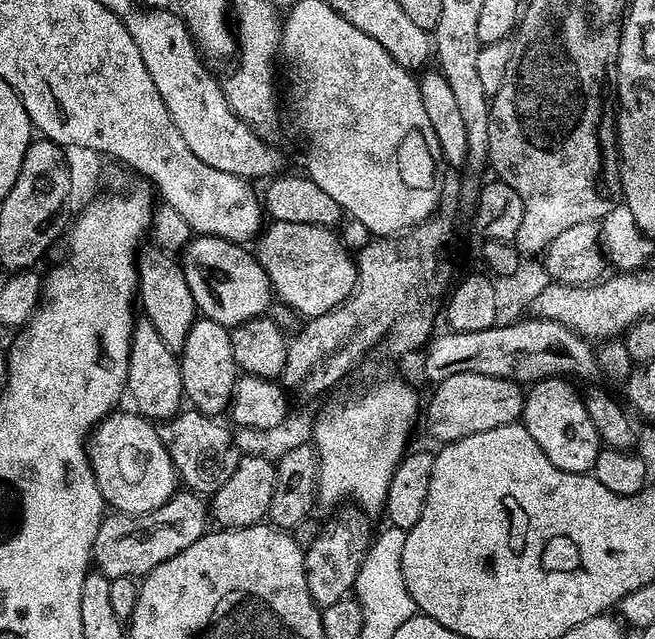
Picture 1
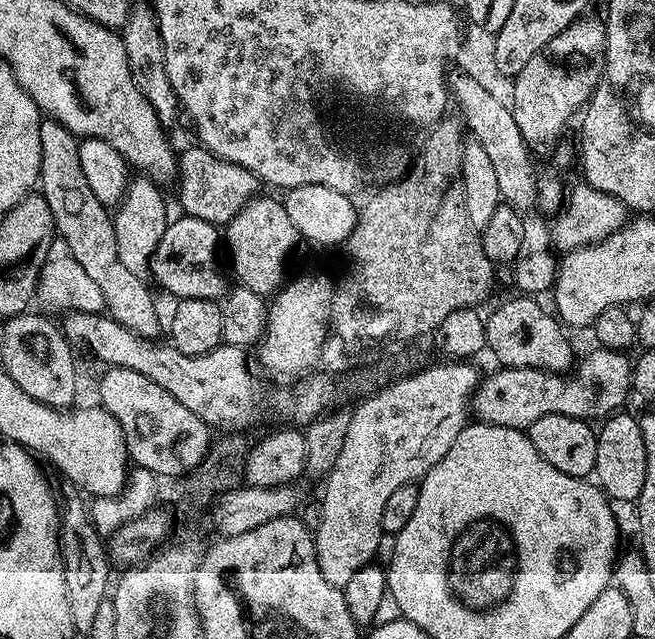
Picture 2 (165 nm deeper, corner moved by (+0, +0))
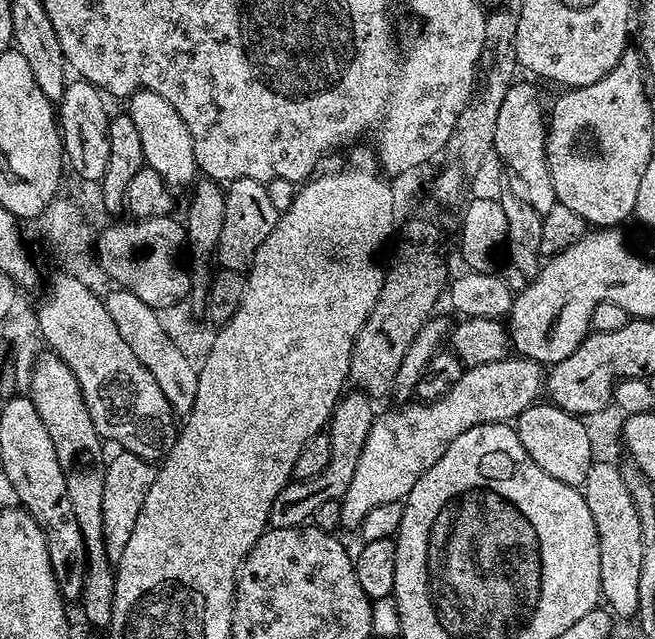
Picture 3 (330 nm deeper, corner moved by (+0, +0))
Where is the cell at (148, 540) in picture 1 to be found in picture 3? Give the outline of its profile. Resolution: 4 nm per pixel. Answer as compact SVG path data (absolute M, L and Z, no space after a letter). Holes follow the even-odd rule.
M348 390L341 395L326 429L328 435L332 437L330 466L314 478L293 479L285 486L282 494L278 494L278 498L274 498L274 506L270 506L268 523L271 527L298 528L307 525L313 519L319 506L331 500L344 499L346 490L350 490L350 481L354 479L358 458L362 458L362 448L366 446L366 436L370 434L370 426L374 419L371 403L373 404L373 401L359 390Z

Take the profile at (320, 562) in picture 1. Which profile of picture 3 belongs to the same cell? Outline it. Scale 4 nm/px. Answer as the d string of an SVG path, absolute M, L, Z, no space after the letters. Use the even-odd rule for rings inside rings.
M515 354L507 360L486 362L486 366L465 368L462 378L450 386L442 398L427 402L404 402L373 419L362 458L354 470L350 490L341 504L340 528L359 529L360 523L382 502L403 501L410 490L446 454L458 434L466 434L479 424L503 424L515 421L531 404L541 399L546 388L546 372L536 361Z

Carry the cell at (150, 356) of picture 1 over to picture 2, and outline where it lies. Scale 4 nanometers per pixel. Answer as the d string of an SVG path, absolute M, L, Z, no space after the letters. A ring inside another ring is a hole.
M44 118L40 121L40 129L38 130L38 139L42 142L42 162L40 163L40 179L38 181L38 192L46 198L46 206L50 206L50 214L54 214L54 222L56 223L56 236L59 239L64 239L67 255L74 258L74 262L78 262L78 266L82 266L82 270L86 270L89 278L94 278L94 282L98 282L98 286L102 290L102 298L104 299L104 307L107 315L111 316L113 320L117 320L126 330L130 330L134 334L138 334L143 340L155 340L161 334L160 332L160 316L156 313L156 300L152 297L152 292L148 289L149 281L145 277L134 274L129 268L118 259L118 246L114 242L114 226L112 225L113 213L109 211L105 204L98 200L97 195L90 190L89 183L86 182L85 172L81 167L81 159L78 158L80 140L73 132L66 130L66 126L62 126L62 122L53 120L51 118Z

